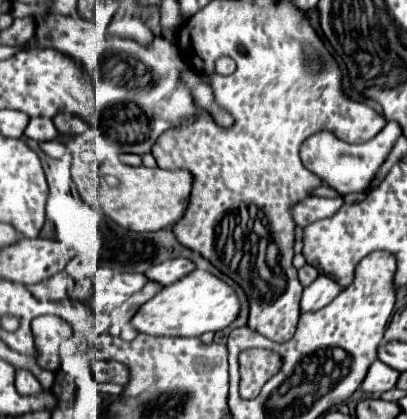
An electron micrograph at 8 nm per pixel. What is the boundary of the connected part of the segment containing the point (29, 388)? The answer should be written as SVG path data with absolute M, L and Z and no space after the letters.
M18 368L16 370L16 390L20 394L38 394L42 390L40 382L36 380L36 376L30 370Z

